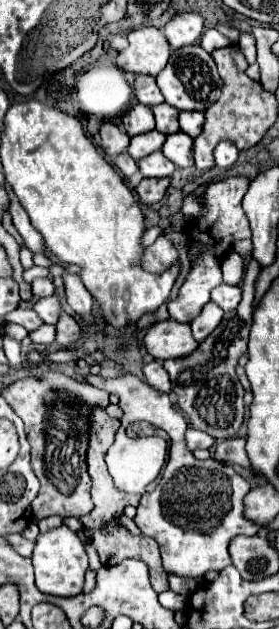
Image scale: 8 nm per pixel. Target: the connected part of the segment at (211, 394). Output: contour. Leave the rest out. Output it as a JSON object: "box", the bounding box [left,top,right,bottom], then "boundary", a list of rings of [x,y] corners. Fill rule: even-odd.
{"box":[163,261,261,439],"boundary":[[[249,261],[243,277],[243,299],[235,311],[227,311],[215,331],[199,343],[197,351],[187,357],[167,359],[163,367],[167,369],[173,393],[177,395],[179,409],[189,417],[191,427],[209,433],[215,439],[235,437],[243,423],[243,385],[235,375],[235,367],[239,357],[247,353],[249,329],[251,329],[251,311],[255,297],[255,281],[261,273],[261,265],[257,261]]]}

